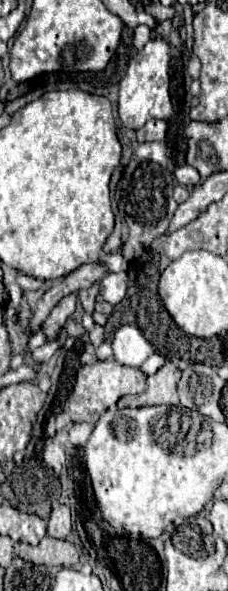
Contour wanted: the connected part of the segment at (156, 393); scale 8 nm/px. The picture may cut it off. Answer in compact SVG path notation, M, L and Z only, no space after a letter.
M166 361L164 367L160 367L154 375L148 377L148 387L140 395L124 395L118 401L118 407L144 407L144 405L178 405L178 381L180 381L180 369Z

